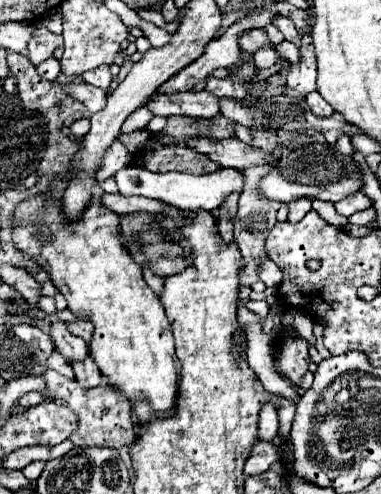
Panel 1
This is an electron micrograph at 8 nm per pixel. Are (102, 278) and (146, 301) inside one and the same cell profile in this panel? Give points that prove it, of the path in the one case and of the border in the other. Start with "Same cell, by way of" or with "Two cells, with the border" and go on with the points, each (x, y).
Same cell, by way of (134, 301)

